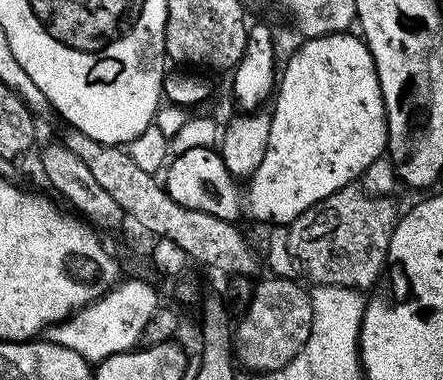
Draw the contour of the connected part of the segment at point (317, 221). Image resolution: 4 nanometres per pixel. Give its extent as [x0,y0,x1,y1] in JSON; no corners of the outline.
[287,187,397,291]

